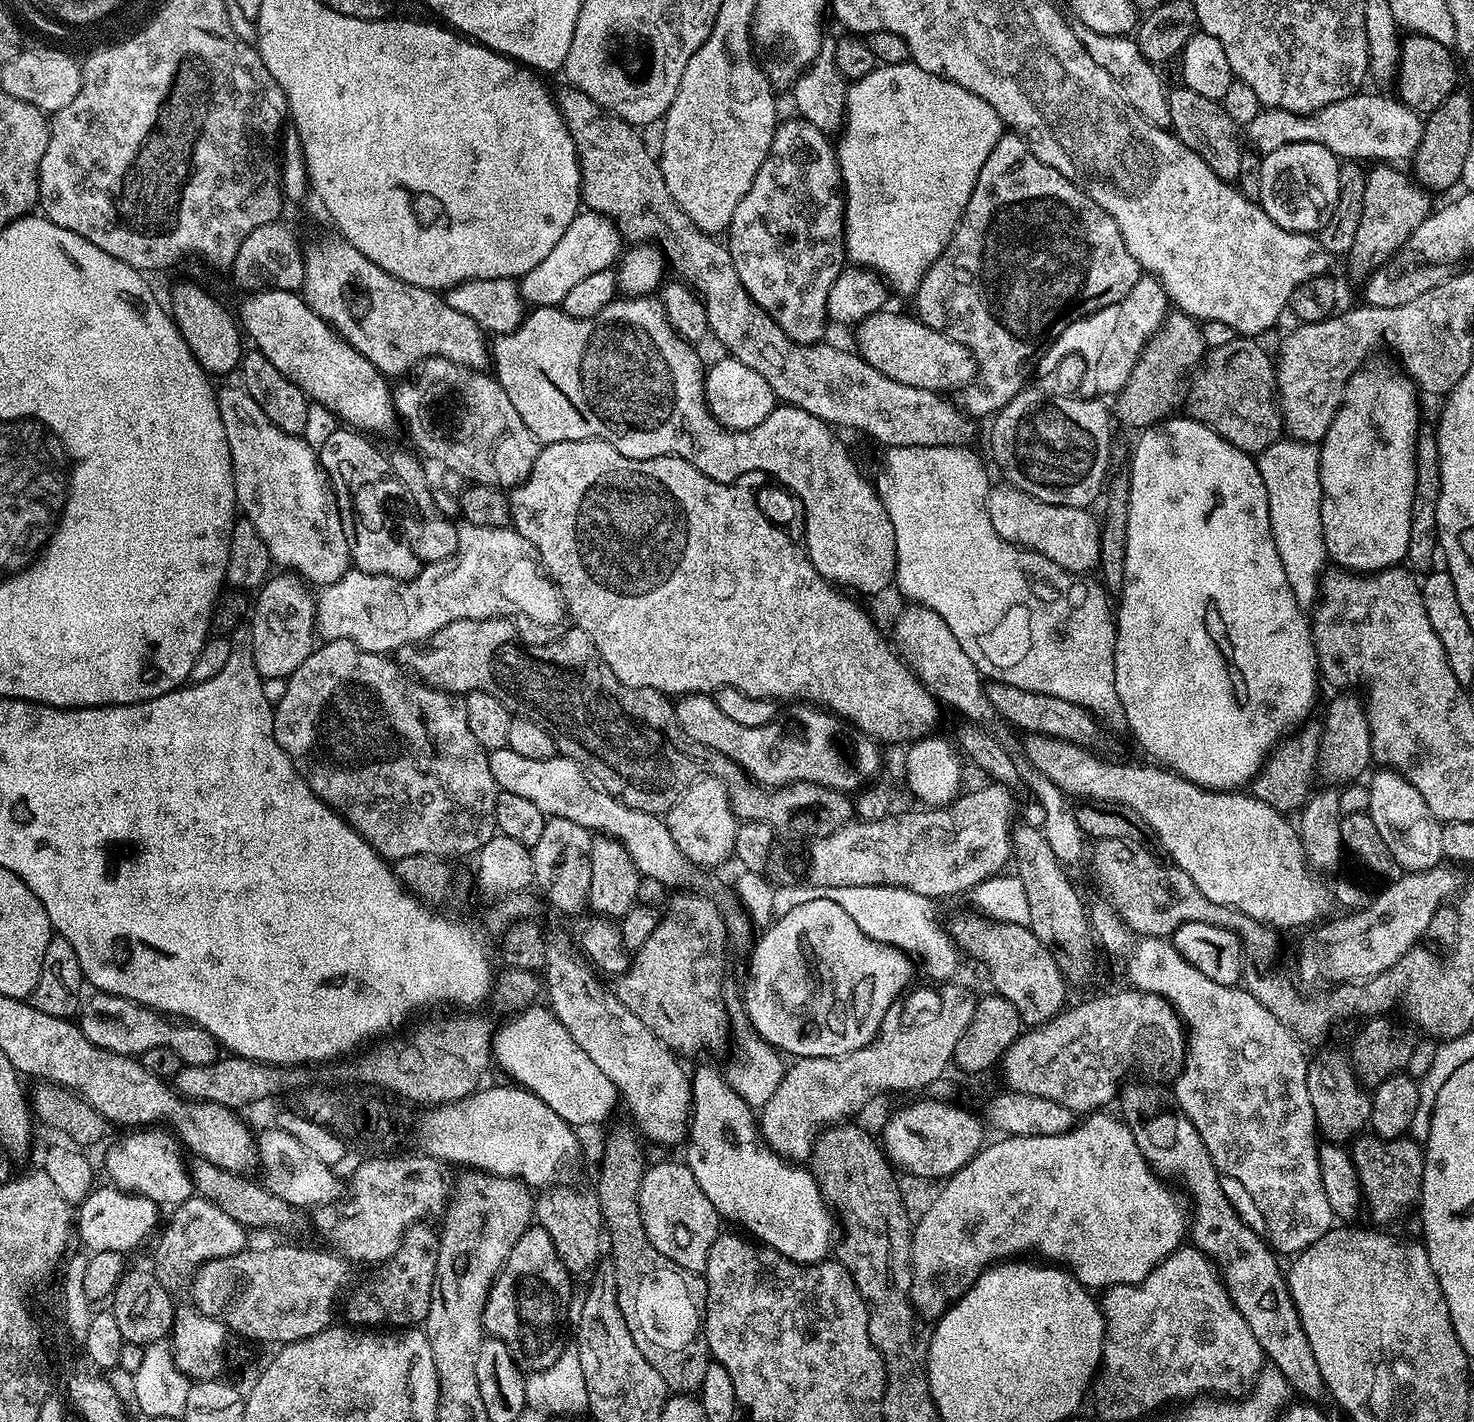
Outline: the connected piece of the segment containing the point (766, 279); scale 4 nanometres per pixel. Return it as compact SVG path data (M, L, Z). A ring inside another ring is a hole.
M799 118L781 119L776 125L770 154L766 154L766 162L762 162L758 174L754 174L746 198L738 202L726 233L728 253L734 258L734 270L738 270L742 286L746 286L750 298L778 322L786 338L795 344L818 344L825 339L826 298L846 264L844 190L836 152L828 140L829 137L810 122Z

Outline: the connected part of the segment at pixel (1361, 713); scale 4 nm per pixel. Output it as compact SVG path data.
M1336 694L1328 704L1328 713L1320 728L1320 752L1317 754L1319 779L1332 786L1344 786L1361 779L1363 772L1369 771L1368 763L1373 763L1372 743L1368 713L1363 699L1356 694Z

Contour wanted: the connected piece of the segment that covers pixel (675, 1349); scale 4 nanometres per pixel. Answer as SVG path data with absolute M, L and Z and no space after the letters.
M620 1124L608 1137L604 1140L604 1153L600 1156L600 1177L596 1180L595 1195L600 1202L600 1213L604 1219L604 1227L606 1229L606 1240L610 1245L612 1243L612 1256L610 1262L614 1266L614 1278L616 1279L616 1293L618 1294L618 1306L622 1310L622 1318L626 1318L626 1326L630 1330L630 1334L634 1338L634 1342L638 1346L638 1350L642 1350L642 1358L646 1358L646 1362L650 1362L650 1366L654 1366L654 1370L658 1370L658 1374L662 1374L662 1378L666 1382L666 1386L676 1394L692 1394L702 1386L702 1378L706 1378L706 1370L710 1363L710 1355L707 1346L707 1340L704 1337L704 1317L702 1313L705 1310L705 1300L707 1298L707 1282L705 1277L698 1272L691 1272L682 1266L678 1266L678 1262L670 1262L670 1258L666 1258L666 1254L662 1254L654 1246L654 1242L650 1242L650 1238L646 1238L646 1230L642 1226L642 1214L640 1213L640 1203L638 1202L638 1194L642 1186L642 1178L644 1177L644 1169L646 1161L644 1161L644 1148L641 1137L638 1135L637 1129L630 1126Z

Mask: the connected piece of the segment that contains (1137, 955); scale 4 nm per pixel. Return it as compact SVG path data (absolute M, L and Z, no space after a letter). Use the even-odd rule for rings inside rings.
M1107 902L1099 903L1088 908L1088 919L1097 945L1103 951L1105 948L1110 955L1124 960L1124 972L1128 975L1129 982L1132 983L1129 985L1135 991L1153 992L1156 996L1163 996L1172 1005L1172 1009L1180 1015L1186 1029L1186 1051L1184 1063L1180 1067L1180 1072L1174 1078L1174 1085L1176 1084L1174 1095L1177 1104L1186 1114L1186 1118L1190 1118L1190 1122L1194 1122L1194 1130L1202 1138L1214 1166L1221 1174L1230 1178L1238 1178L1238 1182L1242 1182L1242 1186L1246 1186L1247 1192L1254 1197L1258 1210L1262 1210L1263 1231L1266 1233L1267 1243L1277 1253L1289 1252L1289 1254L1295 1254L1301 1252L1304 1248L1309 1248L1311 1244L1318 1242L1318 1238L1322 1238L1334 1227L1334 1217L1330 1210L1330 1202L1326 1199L1326 1190L1322 1190L1316 1115L1314 1114L1314 1106L1310 1106L1310 1090L1306 1090L1309 1057L1304 1056L1305 1045L1301 1043L1291 1028L1288 1028L1282 1022L1278 1022L1278 1018L1274 1018L1274 1014L1270 1014L1270 1010L1266 1010L1266 1006L1262 1006L1262 1002L1258 1002L1258 998L1254 998L1254 994L1250 994L1247 988L1210 982L1210 978L1206 978L1206 974L1202 974L1202 970L1194 970L1194 966L1190 966L1190 962L1186 962L1186 958L1182 958L1182 954L1178 954L1178 950L1172 945L1171 939L1137 935L1124 923L1124 919L1120 917L1111 904Z

